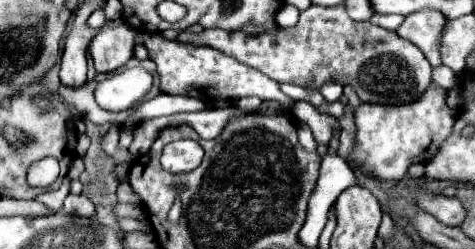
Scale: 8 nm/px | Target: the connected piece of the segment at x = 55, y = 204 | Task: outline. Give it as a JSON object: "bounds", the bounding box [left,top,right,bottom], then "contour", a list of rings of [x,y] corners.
{"bounds":[37,177,71,210],"contour":[[[68,177],[63,178],[63,184],[59,190],[51,190],[51,192],[45,192],[45,194],[39,194],[37,200],[43,202],[47,208],[51,210],[61,210],[65,200],[65,196],[69,194],[69,184],[71,180]]]}

